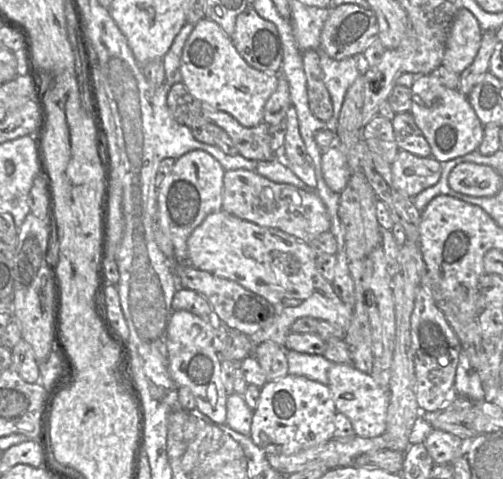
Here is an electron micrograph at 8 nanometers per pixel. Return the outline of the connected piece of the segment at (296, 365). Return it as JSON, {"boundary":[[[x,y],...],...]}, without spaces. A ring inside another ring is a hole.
{"boundary":[[[288,351],[287,357],[289,374],[328,384],[328,371],[332,362],[323,355]]]}

